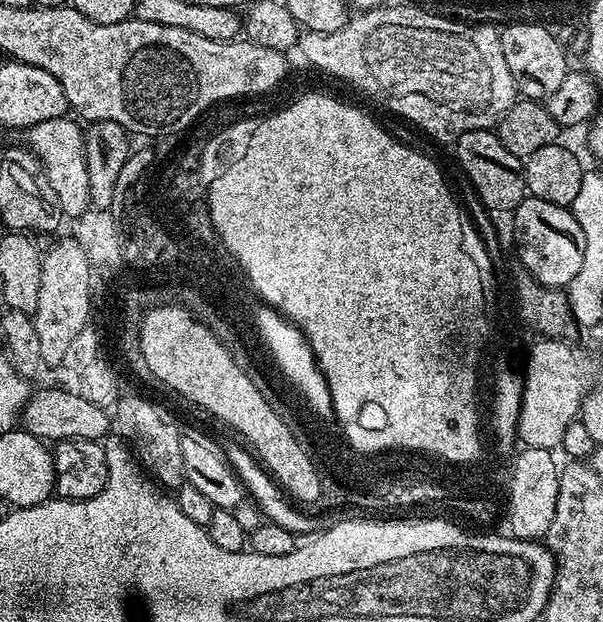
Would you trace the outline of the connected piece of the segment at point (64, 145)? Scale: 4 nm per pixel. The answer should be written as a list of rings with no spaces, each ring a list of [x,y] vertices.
[[[61,118],[38,122],[27,129],[27,147],[40,160],[54,194],[58,194],[60,207],[65,217],[79,218],[89,211],[91,205],[92,177],[88,171],[88,160],[85,156],[85,133],[75,124],[75,119]]]

